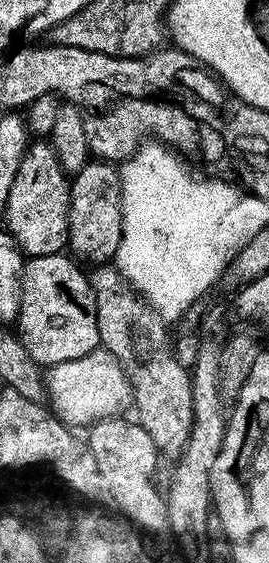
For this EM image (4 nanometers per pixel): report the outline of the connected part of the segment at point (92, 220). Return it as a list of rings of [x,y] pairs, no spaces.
[[[87,161],[84,169],[73,172],[70,179],[69,254],[77,257],[83,264],[109,264],[117,256],[121,236],[122,185],[119,170],[113,162]]]

